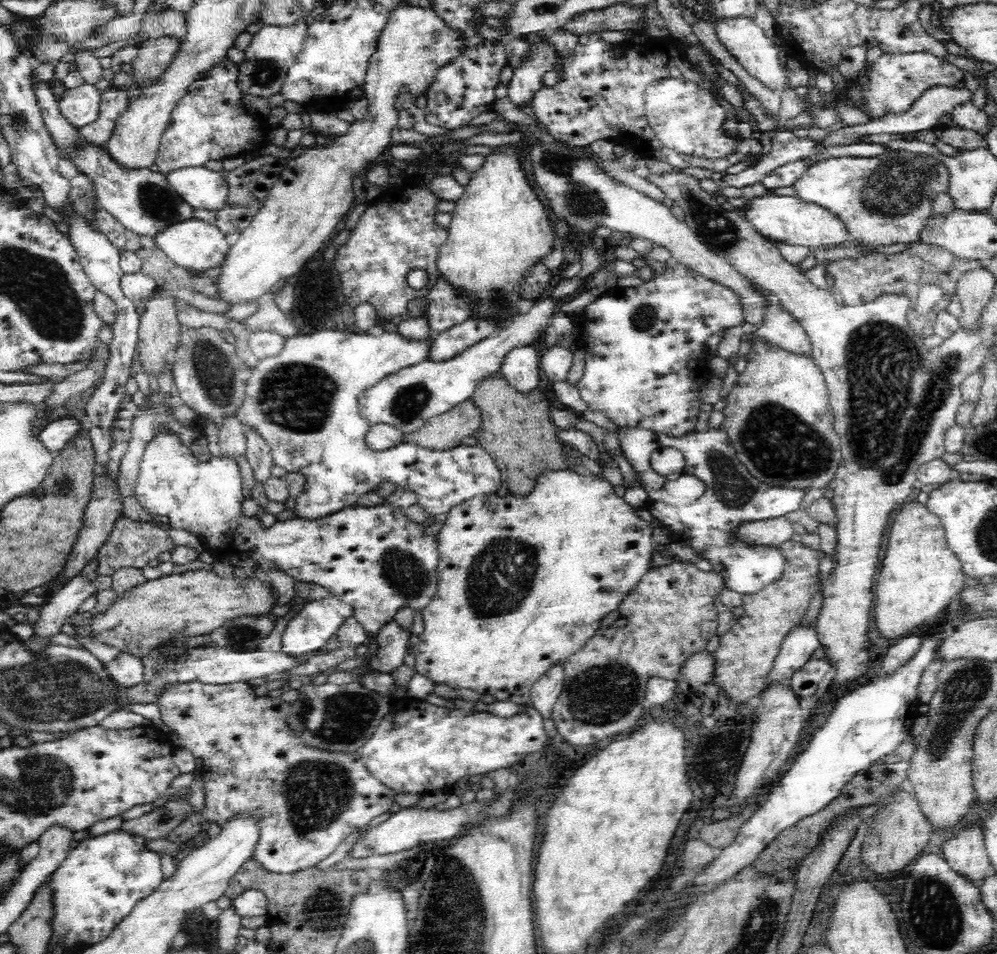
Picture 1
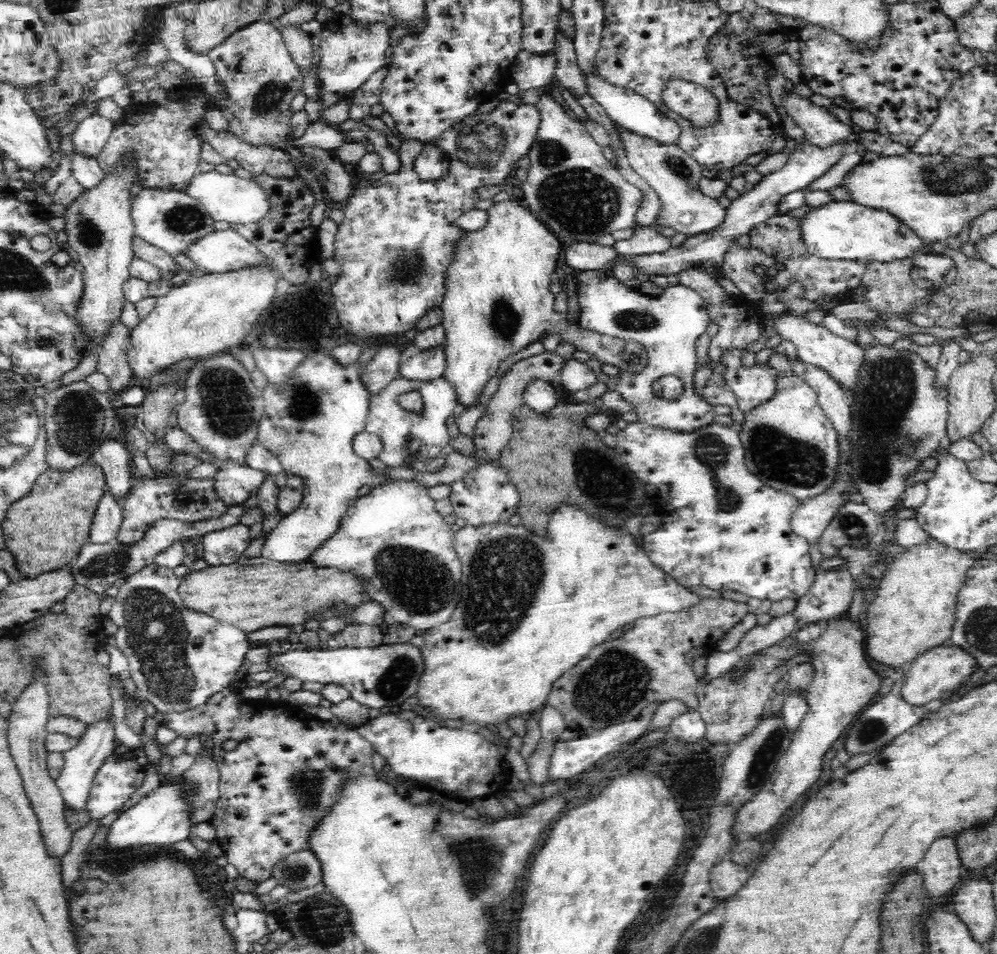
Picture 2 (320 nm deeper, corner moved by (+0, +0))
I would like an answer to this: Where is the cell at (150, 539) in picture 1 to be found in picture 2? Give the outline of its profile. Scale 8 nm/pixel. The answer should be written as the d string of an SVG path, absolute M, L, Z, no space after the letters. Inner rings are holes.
M240 504L229 506L222 516L198 522L186 523L162 518L162 520L154 522L149 530L146 530L146 534L142 536L142 540L136 542L136 544L119 544L117 539L112 540L112 542L106 542L106 544L87 542L68 567L75 584L86 586L88 590L100 594L105 599L108 597L106 595L106 589L114 586L116 580L126 578L138 572L142 567L154 563L155 558L159 556L159 552L164 552L174 541L184 541L194 536L203 537L204 535L230 528L239 523L239 518L245 511L246 508Z

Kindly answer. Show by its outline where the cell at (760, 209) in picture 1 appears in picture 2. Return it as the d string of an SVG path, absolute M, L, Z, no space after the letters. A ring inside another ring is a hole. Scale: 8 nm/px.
M833 201L822 207L812 207L799 220L799 227L807 252L826 260L892 262L912 256L924 247L922 238L892 214L855 205L854 202Z

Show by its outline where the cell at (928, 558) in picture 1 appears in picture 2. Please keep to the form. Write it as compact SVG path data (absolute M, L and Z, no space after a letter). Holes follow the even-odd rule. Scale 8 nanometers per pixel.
M934 538L908 546L904 554L890 559L877 595L864 611L868 619L866 655L874 662L901 668L932 647L946 645L952 634L960 589L975 560Z

